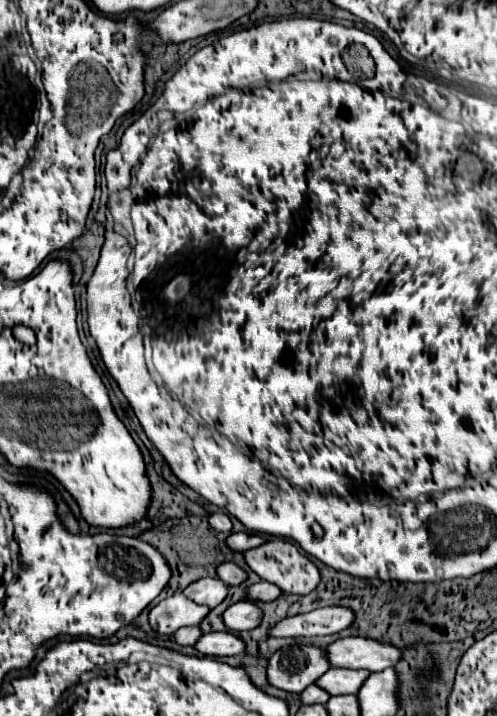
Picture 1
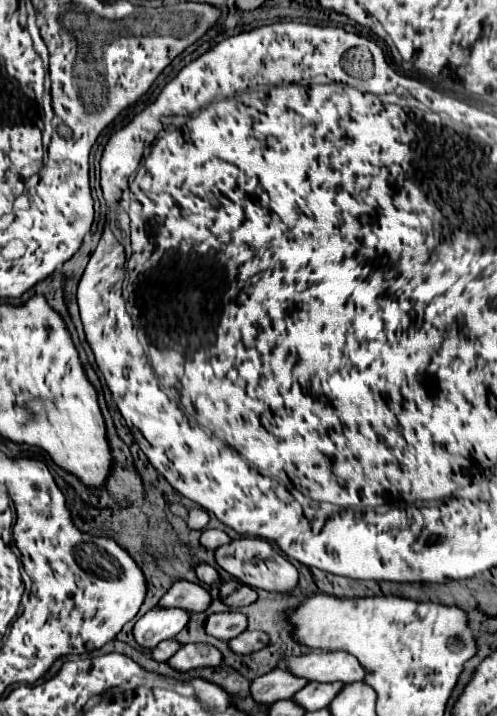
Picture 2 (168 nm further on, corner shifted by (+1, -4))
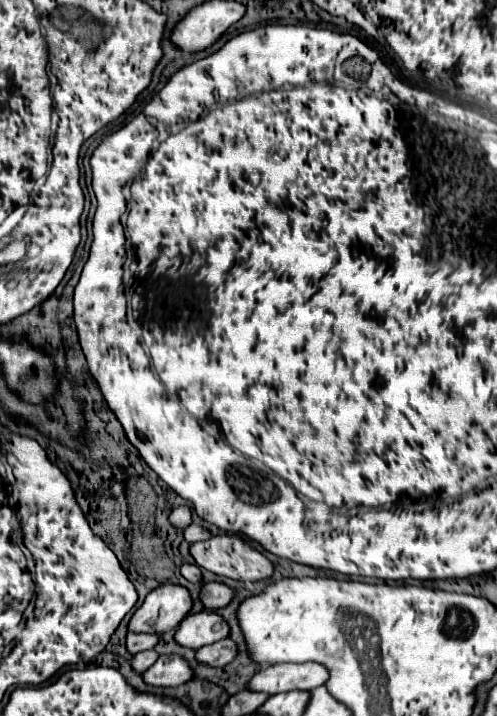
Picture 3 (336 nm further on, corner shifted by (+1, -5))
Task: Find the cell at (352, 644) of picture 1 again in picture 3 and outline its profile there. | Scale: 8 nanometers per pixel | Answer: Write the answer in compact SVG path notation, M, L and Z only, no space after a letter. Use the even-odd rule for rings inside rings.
M317 662L273 664L257 672L249 682L249 688L267 694L279 694L289 690L313 690L317 686L323 686L325 678L329 678L329 670L325 670L325 666Z

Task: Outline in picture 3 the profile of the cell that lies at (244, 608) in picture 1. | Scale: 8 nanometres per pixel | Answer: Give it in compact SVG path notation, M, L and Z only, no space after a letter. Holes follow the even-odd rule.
M205 610L183 618L183 622L177 626L175 640L187 648L201 648L227 636L229 636L229 624L219 614Z

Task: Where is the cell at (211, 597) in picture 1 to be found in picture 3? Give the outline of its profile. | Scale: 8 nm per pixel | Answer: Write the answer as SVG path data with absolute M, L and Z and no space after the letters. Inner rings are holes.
M161 584L151 590L141 608L131 616L129 632L169 632L191 612L193 598L185 586Z

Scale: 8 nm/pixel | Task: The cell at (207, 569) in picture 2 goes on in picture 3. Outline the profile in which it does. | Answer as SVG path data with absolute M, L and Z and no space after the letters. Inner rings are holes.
M183 564L183 566L181 566L181 574L183 574L189 582L201 582L201 580L203 580L203 574L201 574L199 566L195 566L195 564Z

